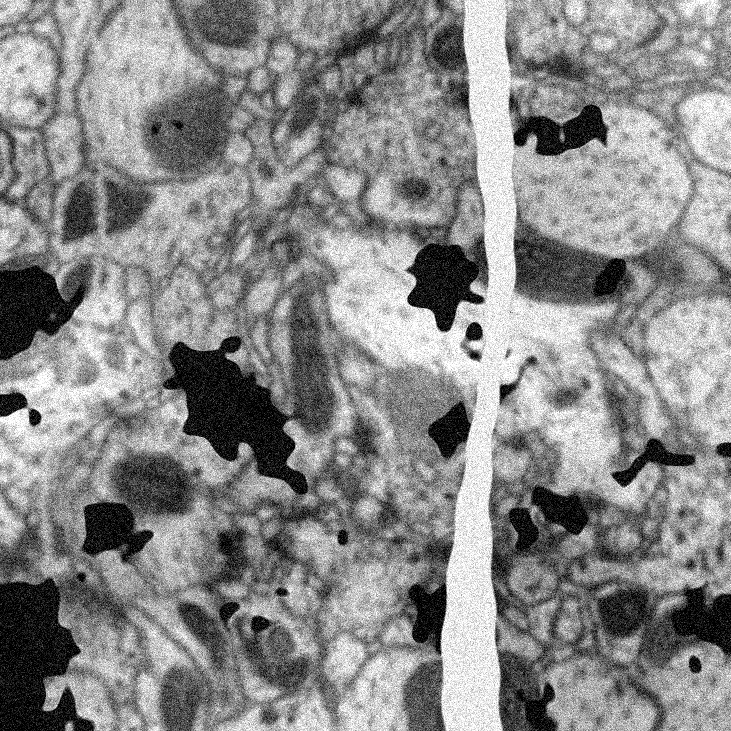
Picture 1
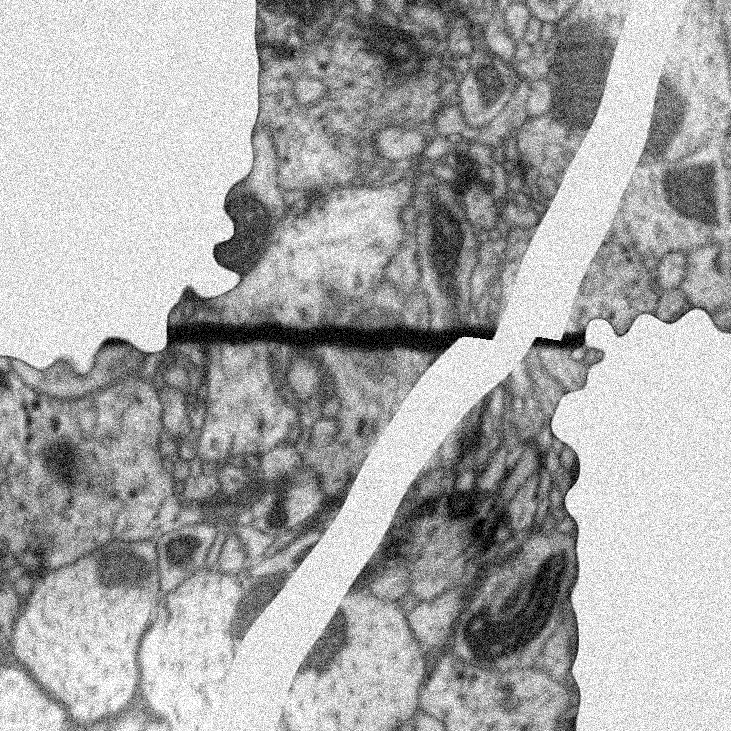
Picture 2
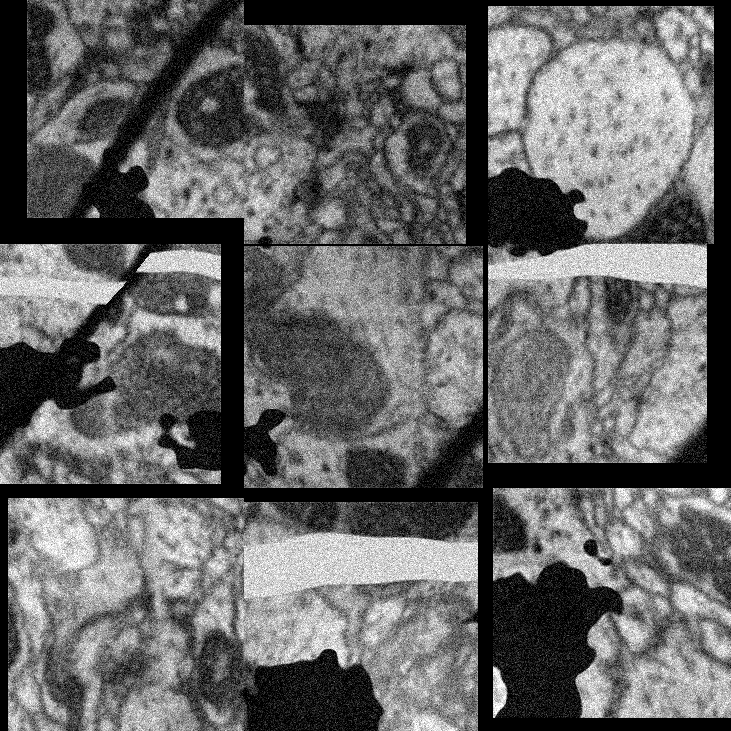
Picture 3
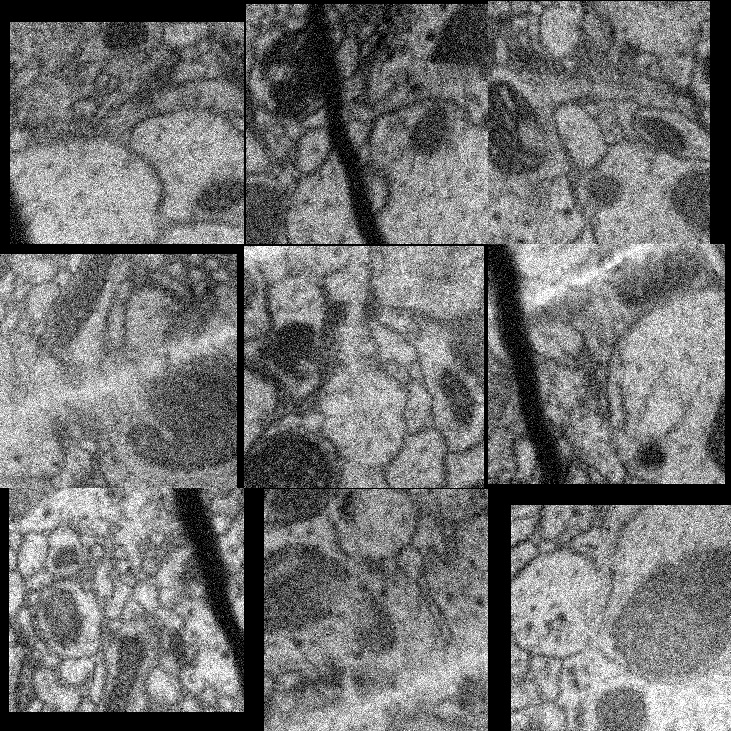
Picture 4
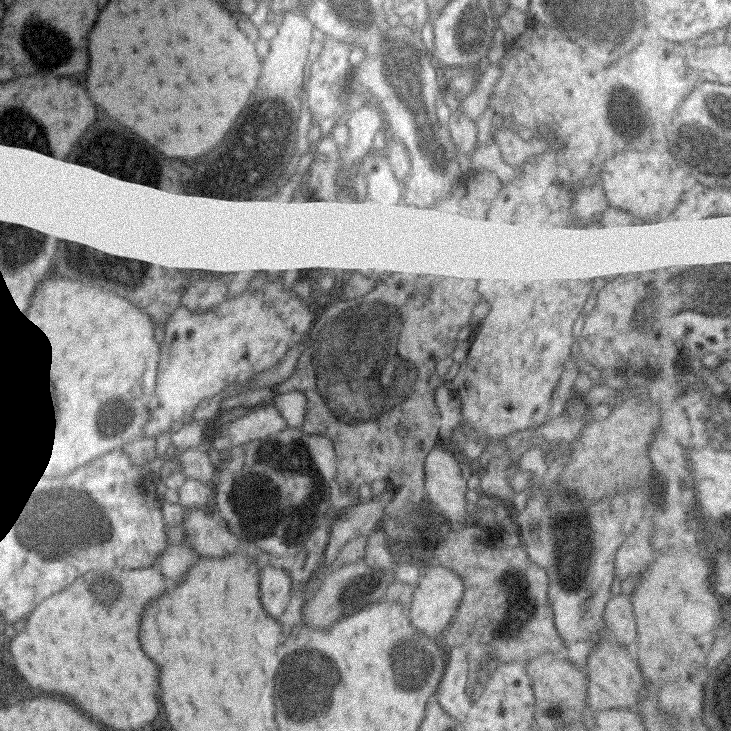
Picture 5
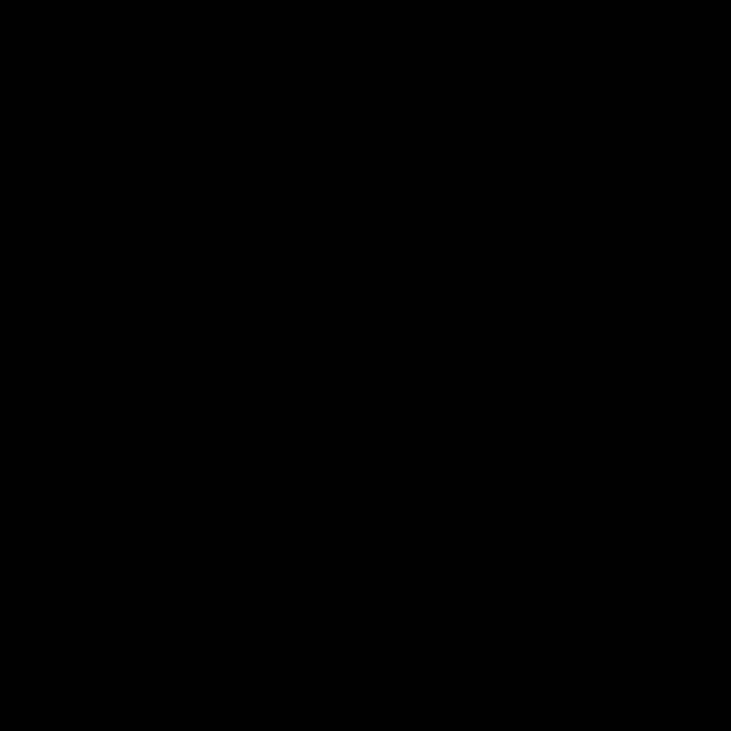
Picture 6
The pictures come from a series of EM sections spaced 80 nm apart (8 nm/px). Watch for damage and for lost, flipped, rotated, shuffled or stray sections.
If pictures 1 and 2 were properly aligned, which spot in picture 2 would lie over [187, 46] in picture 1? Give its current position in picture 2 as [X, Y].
[596, 4]

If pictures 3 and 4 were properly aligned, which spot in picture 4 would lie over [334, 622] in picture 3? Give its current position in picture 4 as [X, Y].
[627, 349]

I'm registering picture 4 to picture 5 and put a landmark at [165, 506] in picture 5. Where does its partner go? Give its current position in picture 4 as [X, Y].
[375, 48]

